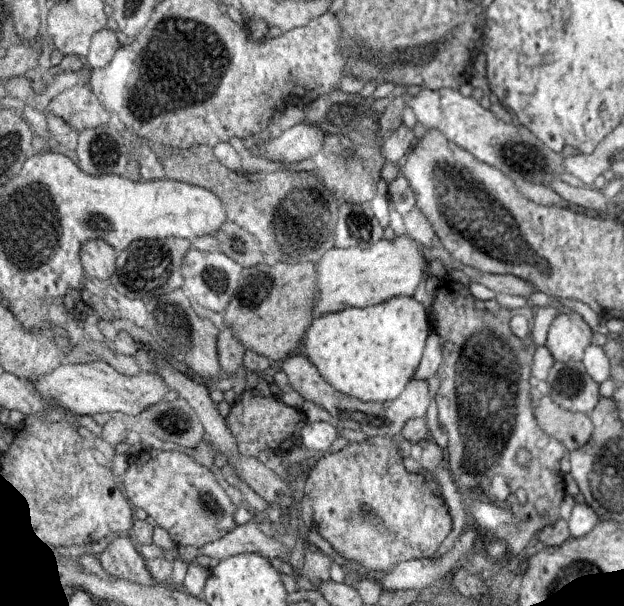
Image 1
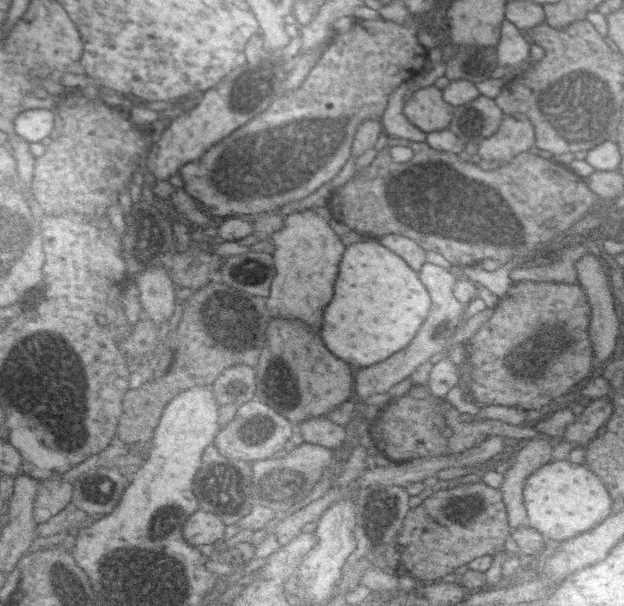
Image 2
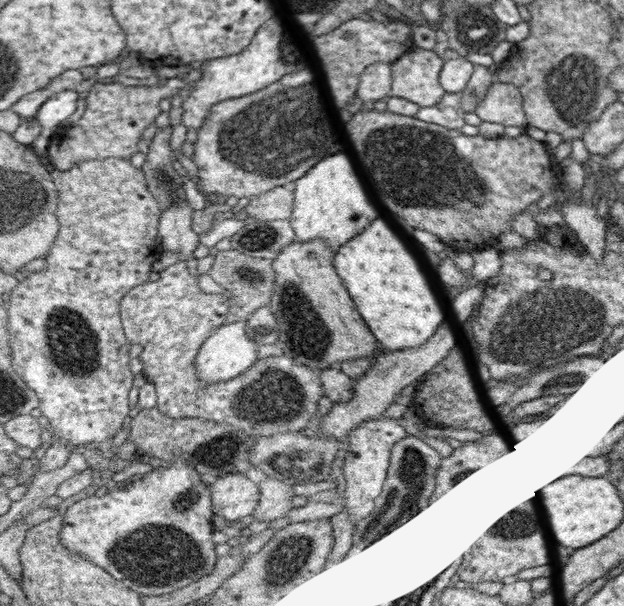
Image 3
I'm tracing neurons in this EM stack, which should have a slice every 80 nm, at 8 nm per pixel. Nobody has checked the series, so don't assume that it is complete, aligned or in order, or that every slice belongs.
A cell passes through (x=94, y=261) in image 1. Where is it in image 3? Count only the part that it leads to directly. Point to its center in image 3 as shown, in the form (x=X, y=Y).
(x=235, y=497)

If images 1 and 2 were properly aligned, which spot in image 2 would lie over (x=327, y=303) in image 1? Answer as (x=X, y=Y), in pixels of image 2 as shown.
(x=314, y=327)

